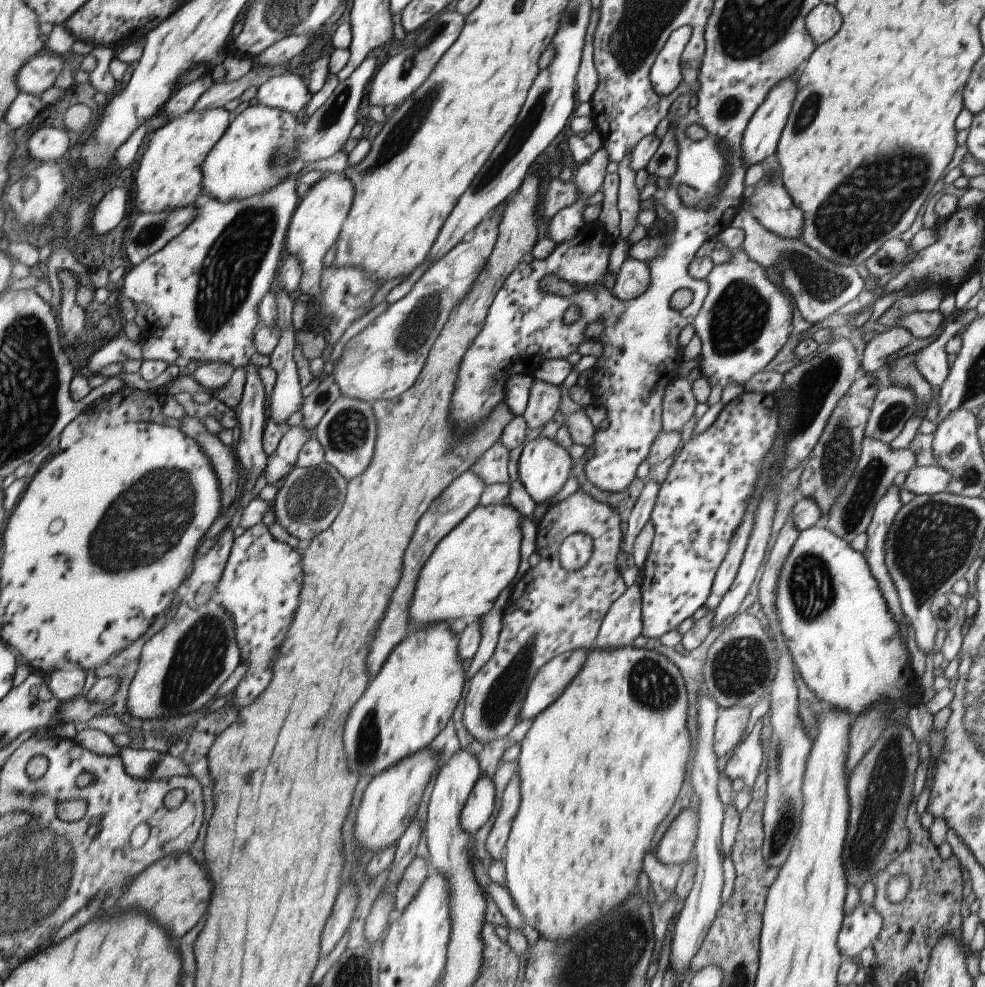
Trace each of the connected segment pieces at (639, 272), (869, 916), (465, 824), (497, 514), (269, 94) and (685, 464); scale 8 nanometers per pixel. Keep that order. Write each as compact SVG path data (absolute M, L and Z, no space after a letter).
M626 257L614 275L613 295L619 301L635 299L650 284L650 274L644 262Z
M857 902L855 908L842 919L836 946L843 959L858 956L865 948L872 947L882 928L882 919L872 906Z
M480 774L460 811L458 819L459 827L465 833L475 833L487 822L491 810L493 810L493 802L493 784L489 778Z
M507 501L497 505L478 505L469 512L433 548L427 561L420 567L408 608L409 628L423 629L428 625L452 622L462 619L467 625L488 612L503 588L507 587L517 574L520 562L519 515Z
M282 73L271 76L257 86L253 101L295 116L308 104L310 97L305 79L295 74Z
M747 389L721 408L711 426L677 450L679 454L675 456L667 477L659 485L650 513L654 534L645 563L639 570L643 637L660 639L668 631L678 629L680 623L690 618L705 603L717 568L727 553L729 540L739 527L743 512L754 492L761 459L772 444L777 420L777 402L772 394L762 396Z

